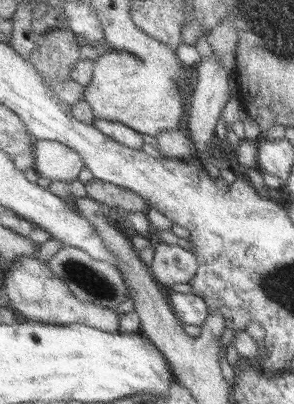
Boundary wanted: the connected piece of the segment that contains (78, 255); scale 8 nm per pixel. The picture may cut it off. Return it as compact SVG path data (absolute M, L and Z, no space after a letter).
M63 246L50 258L48 264L56 277L64 280L71 288L72 294L75 294L82 302L91 302L113 309L121 302L128 300L130 296L130 289L118 267L108 262L95 260L79 248Z

